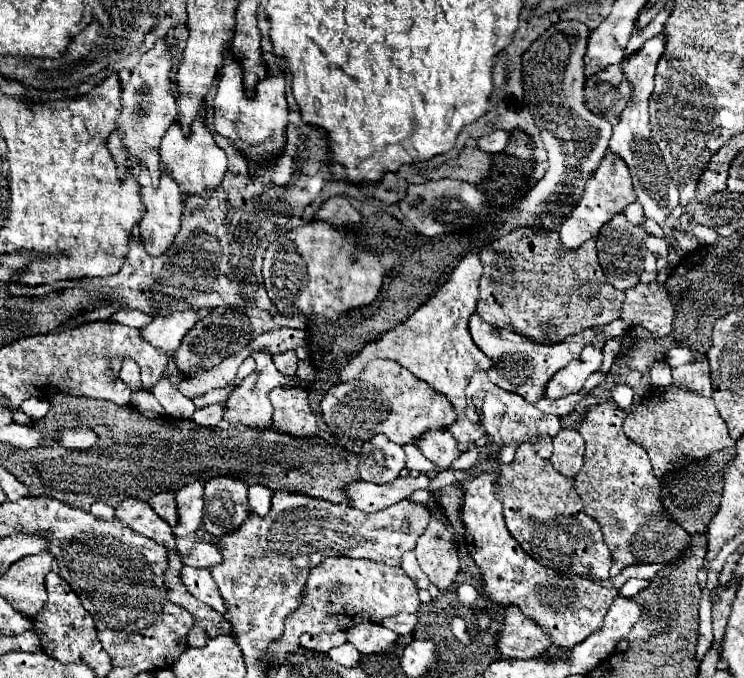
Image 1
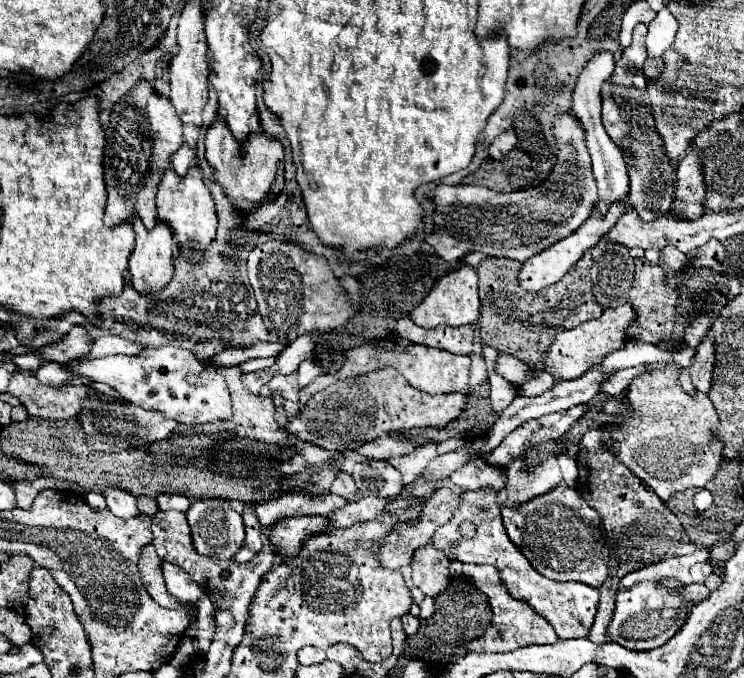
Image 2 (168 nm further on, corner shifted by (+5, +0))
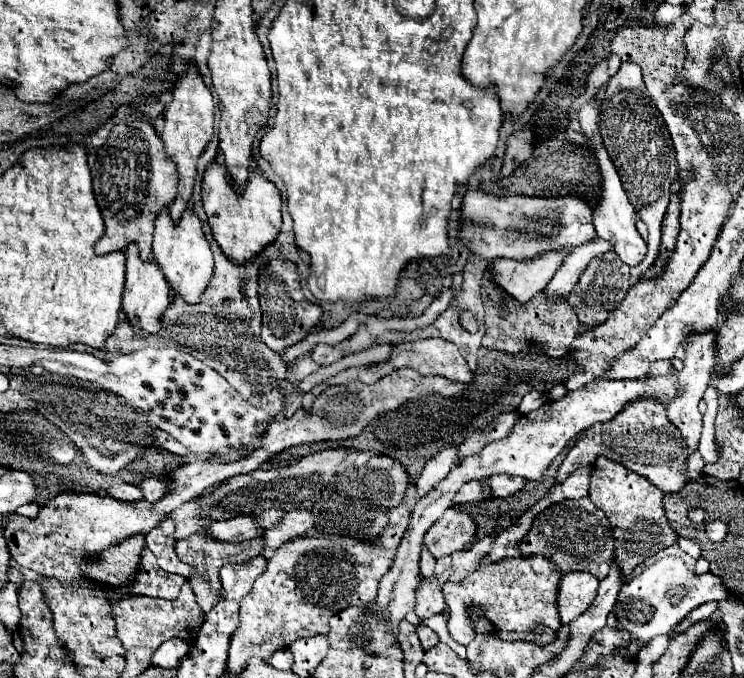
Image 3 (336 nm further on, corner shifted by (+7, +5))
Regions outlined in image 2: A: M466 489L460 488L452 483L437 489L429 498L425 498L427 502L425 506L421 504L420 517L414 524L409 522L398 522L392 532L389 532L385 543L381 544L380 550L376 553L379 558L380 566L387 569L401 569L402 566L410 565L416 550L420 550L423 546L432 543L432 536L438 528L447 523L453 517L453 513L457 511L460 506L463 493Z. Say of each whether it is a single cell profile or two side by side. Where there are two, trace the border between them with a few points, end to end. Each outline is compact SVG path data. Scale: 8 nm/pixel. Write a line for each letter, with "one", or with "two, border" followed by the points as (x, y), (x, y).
A: one

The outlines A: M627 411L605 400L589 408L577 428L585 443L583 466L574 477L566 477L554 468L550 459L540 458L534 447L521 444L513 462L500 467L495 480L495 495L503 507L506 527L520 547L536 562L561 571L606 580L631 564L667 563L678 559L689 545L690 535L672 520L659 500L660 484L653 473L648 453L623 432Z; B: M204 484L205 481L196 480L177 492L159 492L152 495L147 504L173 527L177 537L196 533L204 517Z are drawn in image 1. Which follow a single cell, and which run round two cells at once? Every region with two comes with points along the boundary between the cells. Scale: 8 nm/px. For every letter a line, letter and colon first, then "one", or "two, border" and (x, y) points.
A: two, border (572, 477), (572, 486), (583, 509), (598, 524), (610, 552), (609, 576)
B: two, border (176, 492), (175, 502), (178, 519), (175, 527)

